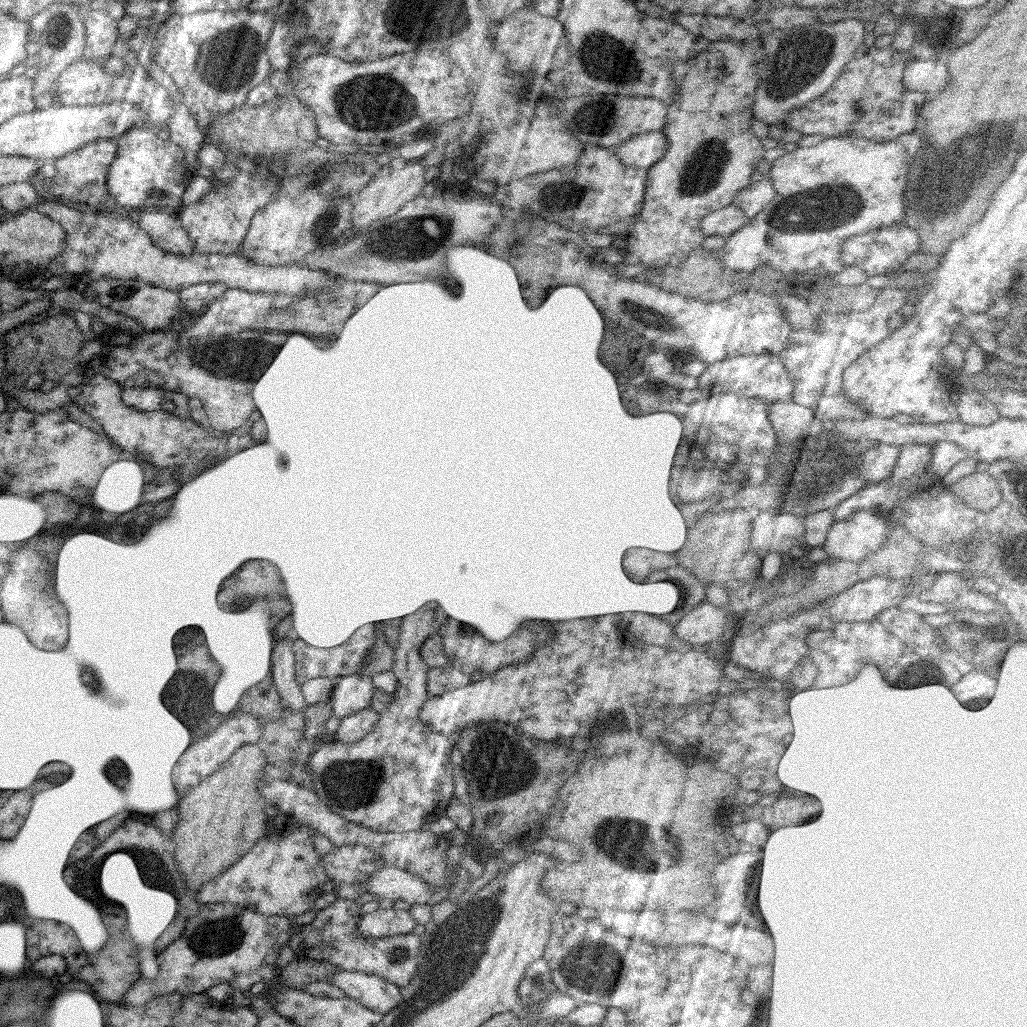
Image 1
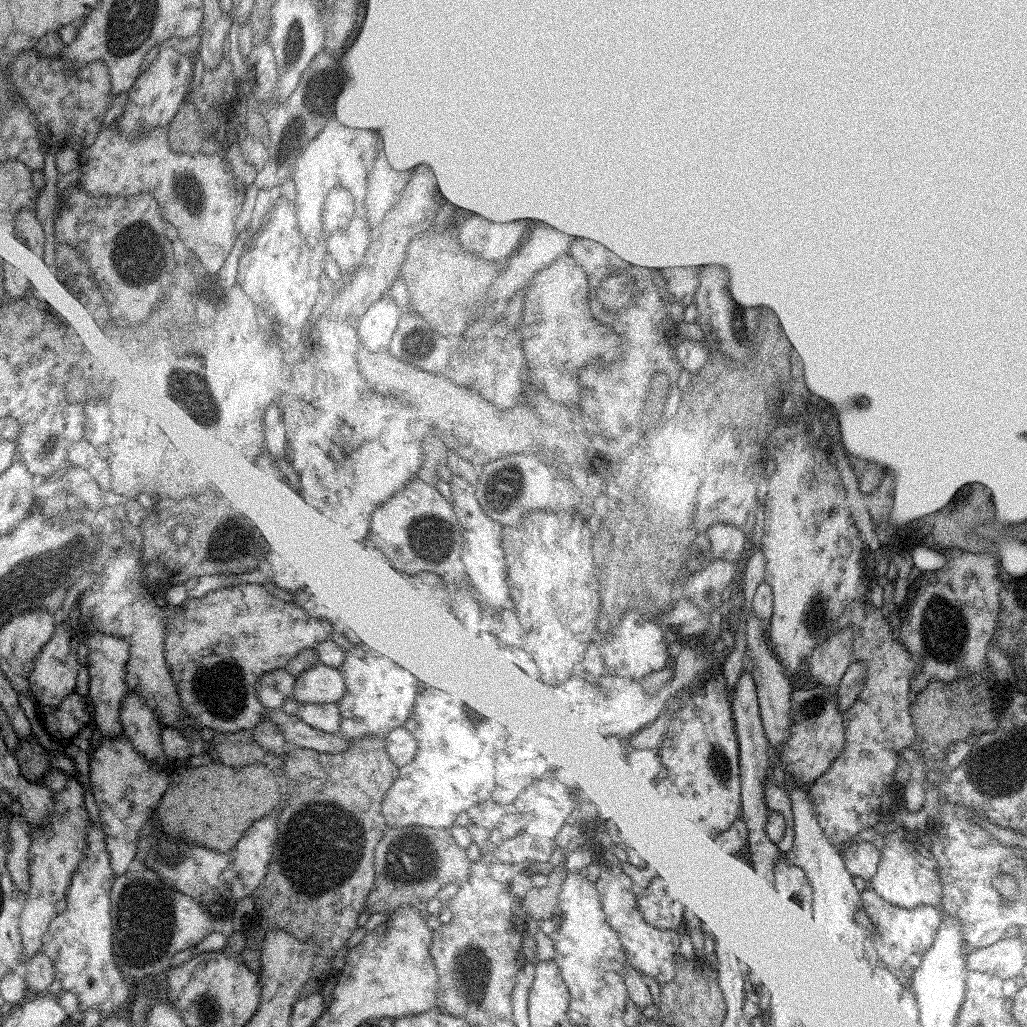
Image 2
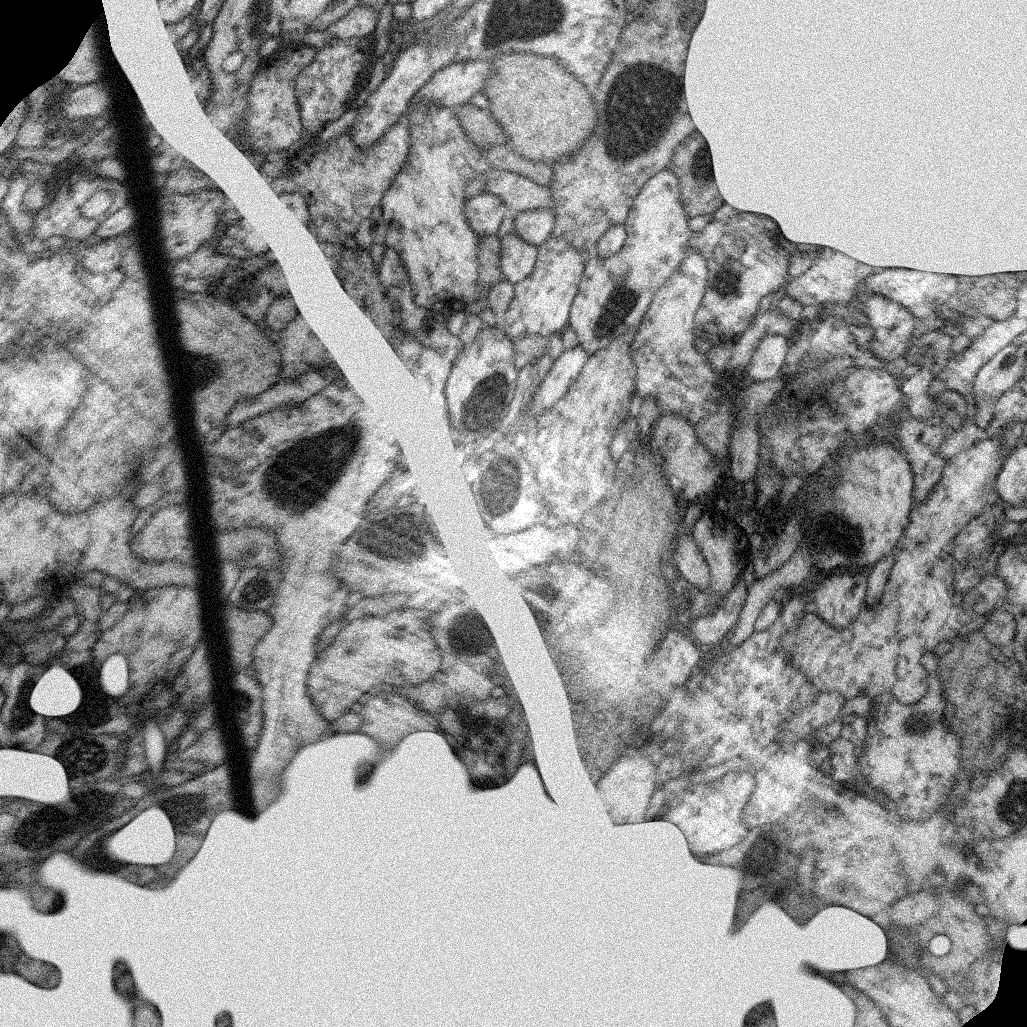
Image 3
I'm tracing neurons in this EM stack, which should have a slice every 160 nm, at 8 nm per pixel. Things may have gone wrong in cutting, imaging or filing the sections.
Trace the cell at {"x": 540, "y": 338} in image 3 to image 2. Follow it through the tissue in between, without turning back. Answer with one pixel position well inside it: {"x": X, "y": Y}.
{"x": 429, "y": 592}

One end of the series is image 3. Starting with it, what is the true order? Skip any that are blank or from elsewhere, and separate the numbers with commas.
3, 2, 1

